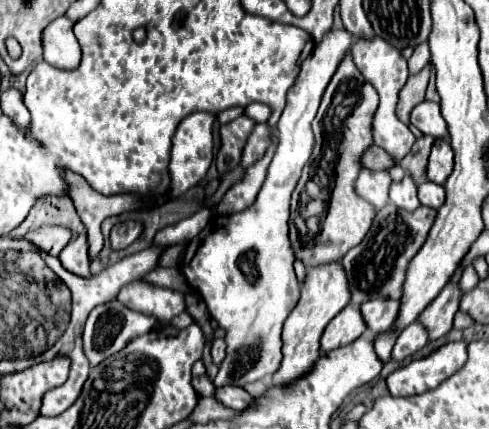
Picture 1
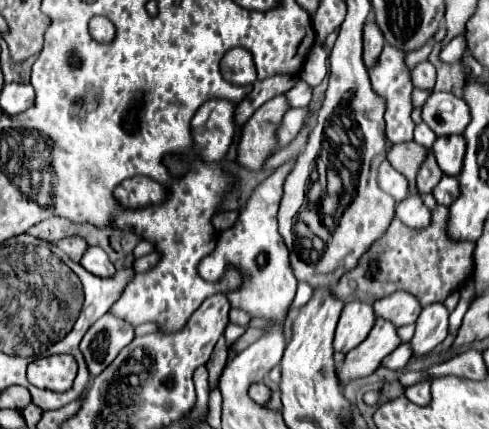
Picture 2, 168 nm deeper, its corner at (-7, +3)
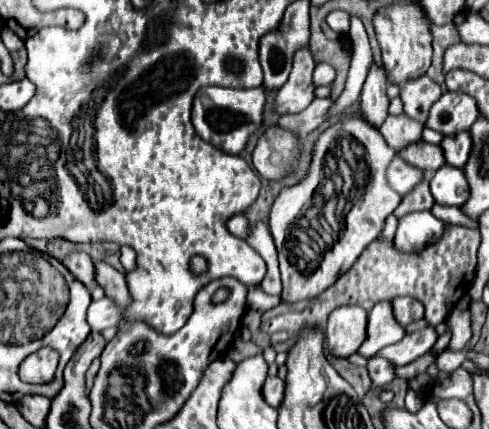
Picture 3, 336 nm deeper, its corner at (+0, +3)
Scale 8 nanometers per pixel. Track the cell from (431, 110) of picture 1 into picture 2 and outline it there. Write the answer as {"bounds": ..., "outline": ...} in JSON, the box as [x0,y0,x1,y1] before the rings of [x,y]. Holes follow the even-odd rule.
{"bounds":[423,92,471,136],"outline":[[[433,92],[423,106],[423,122],[437,136],[463,134],[471,122],[471,112],[463,98],[449,92]]]}

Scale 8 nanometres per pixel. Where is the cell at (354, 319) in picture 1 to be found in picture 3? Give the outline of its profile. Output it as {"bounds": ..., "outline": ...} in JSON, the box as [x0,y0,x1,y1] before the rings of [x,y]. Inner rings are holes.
{"bounds":[326,306,366,356],"outline":[[[340,306],[326,324],[328,350],[334,356],[352,356],[366,336],[366,310],[356,306]]]}

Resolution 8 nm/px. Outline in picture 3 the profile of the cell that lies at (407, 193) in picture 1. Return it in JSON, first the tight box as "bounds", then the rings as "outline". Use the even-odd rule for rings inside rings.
{"bounds":[394,212,442,252],"outline":[[[410,212],[400,218],[394,240],[402,252],[416,252],[438,240],[440,234],[442,220],[434,218],[430,212]]]}

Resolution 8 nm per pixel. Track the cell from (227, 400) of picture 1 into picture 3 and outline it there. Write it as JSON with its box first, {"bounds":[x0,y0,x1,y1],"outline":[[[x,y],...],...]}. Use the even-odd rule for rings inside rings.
{"bounds":[262,378,284,408],"outline":[[[268,378],[266,384],[262,386],[262,396],[264,396],[264,400],[272,408],[278,408],[278,402],[284,396],[284,380],[280,380],[280,378]]]}

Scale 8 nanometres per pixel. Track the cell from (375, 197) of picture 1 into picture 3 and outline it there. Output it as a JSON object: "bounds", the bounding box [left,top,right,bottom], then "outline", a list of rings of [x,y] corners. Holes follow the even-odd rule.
{"bounds":[388,156,424,196],"outline":[[[398,156],[388,166],[388,184],[390,184],[392,190],[400,192],[400,196],[404,196],[406,192],[410,192],[422,180],[422,176],[424,176],[422,170],[406,164]]]}

